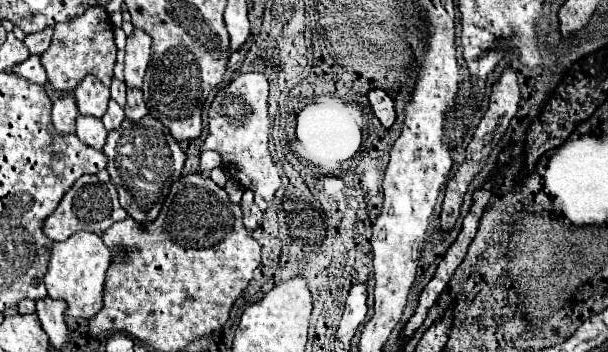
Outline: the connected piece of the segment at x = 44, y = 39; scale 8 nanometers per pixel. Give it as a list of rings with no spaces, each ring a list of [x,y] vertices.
[[[45,27],[41,33],[33,33],[33,35],[27,35],[25,39],[25,47],[35,55],[41,55],[43,51],[47,51],[47,47],[51,45],[51,39],[53,39],[53,27]]]

